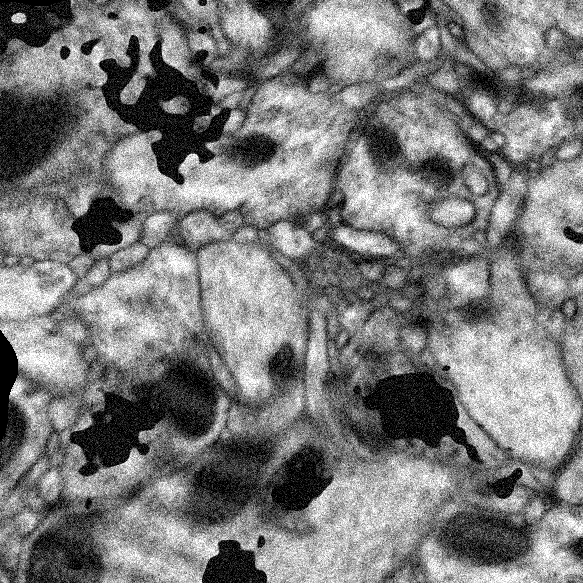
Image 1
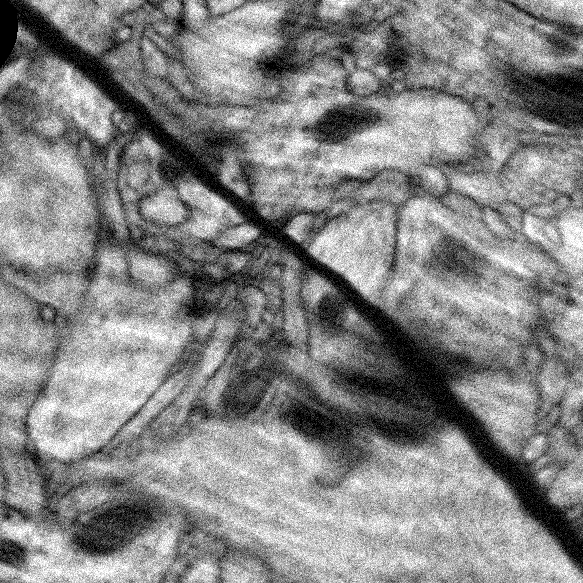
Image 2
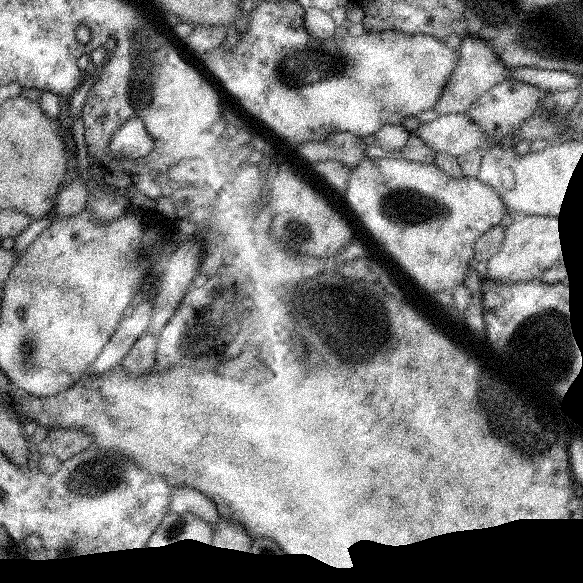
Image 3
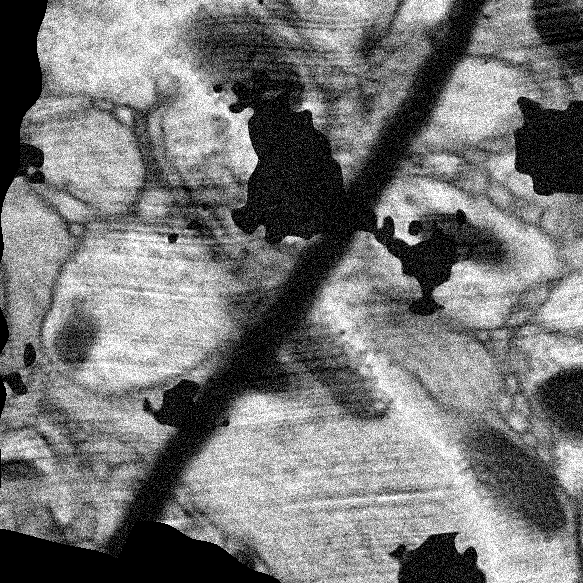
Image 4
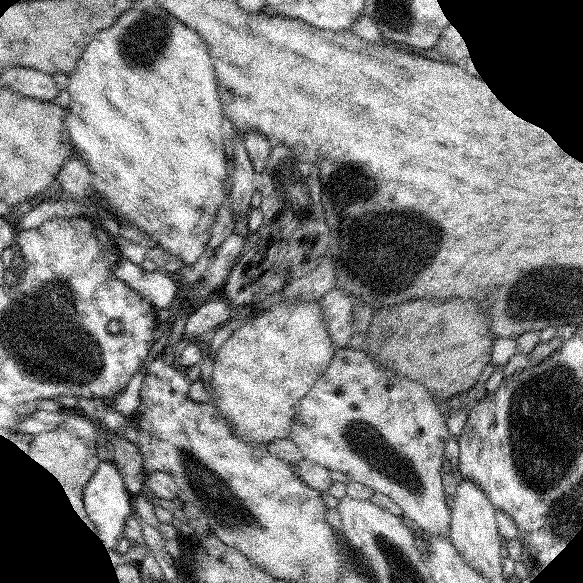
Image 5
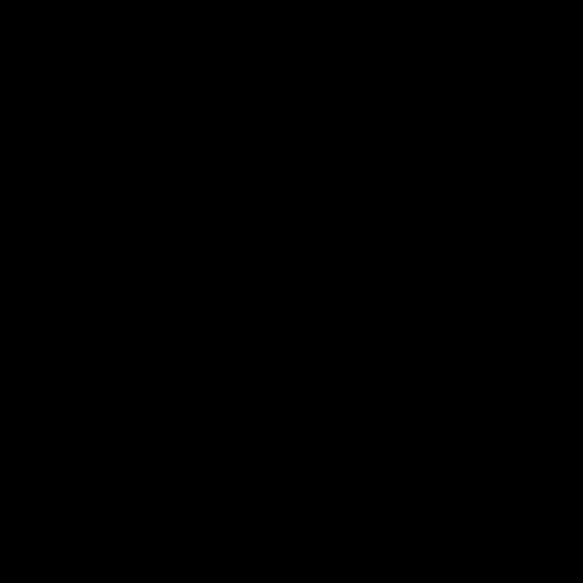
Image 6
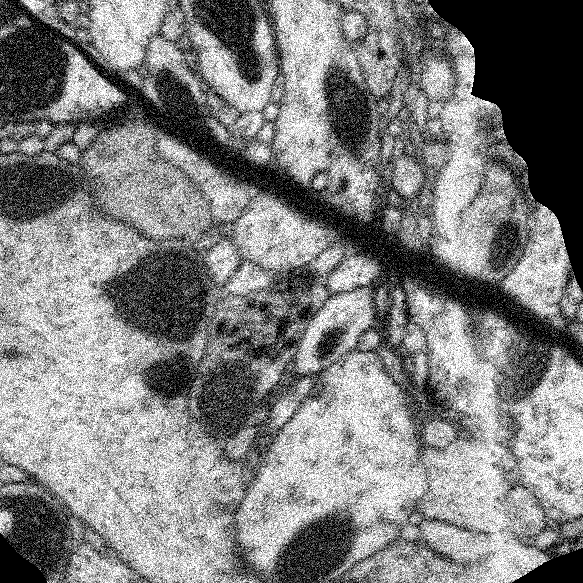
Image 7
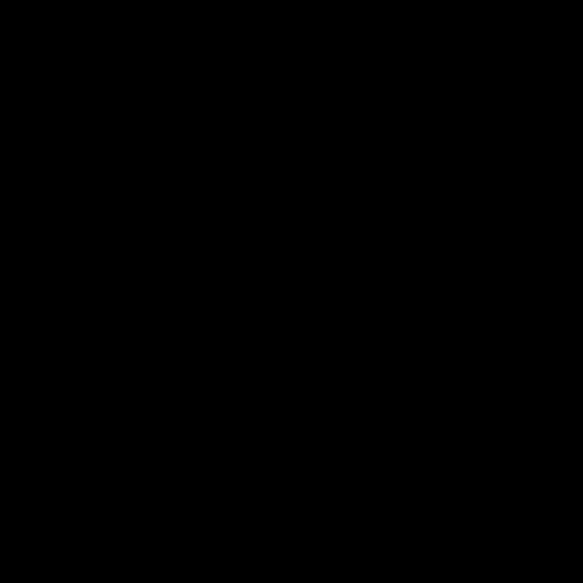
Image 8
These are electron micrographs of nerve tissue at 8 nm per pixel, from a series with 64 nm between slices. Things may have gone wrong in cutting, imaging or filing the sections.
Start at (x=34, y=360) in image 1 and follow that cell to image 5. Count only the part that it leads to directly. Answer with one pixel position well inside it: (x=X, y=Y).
(x=474, y=532)

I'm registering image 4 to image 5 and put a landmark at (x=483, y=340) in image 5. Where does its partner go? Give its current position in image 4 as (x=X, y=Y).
(x=476, y=392)

